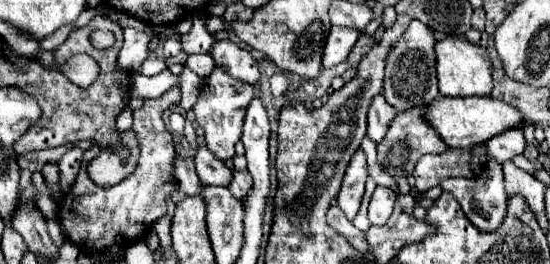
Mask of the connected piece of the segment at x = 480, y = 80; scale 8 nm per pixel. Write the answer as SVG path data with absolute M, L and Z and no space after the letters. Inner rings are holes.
M450 37L436 43L436 70L440 95L450 95L450 97L490 95L494 87L488 51L480 45L472 45L464 37Z

